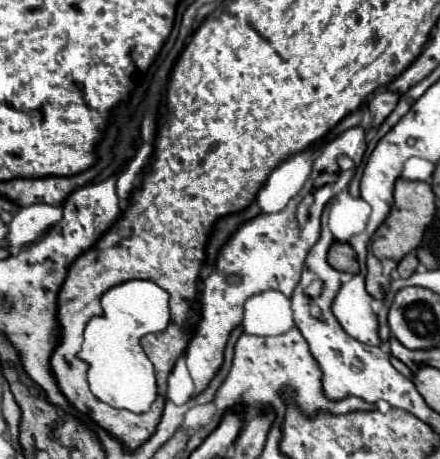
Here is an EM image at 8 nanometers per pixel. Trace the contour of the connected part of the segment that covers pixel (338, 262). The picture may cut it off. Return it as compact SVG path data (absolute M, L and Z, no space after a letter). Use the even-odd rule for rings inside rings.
M335 241L327 253L327 263L337 269L337 271L347 271L347 273L357 273L357 255L349 243L339 243Z

